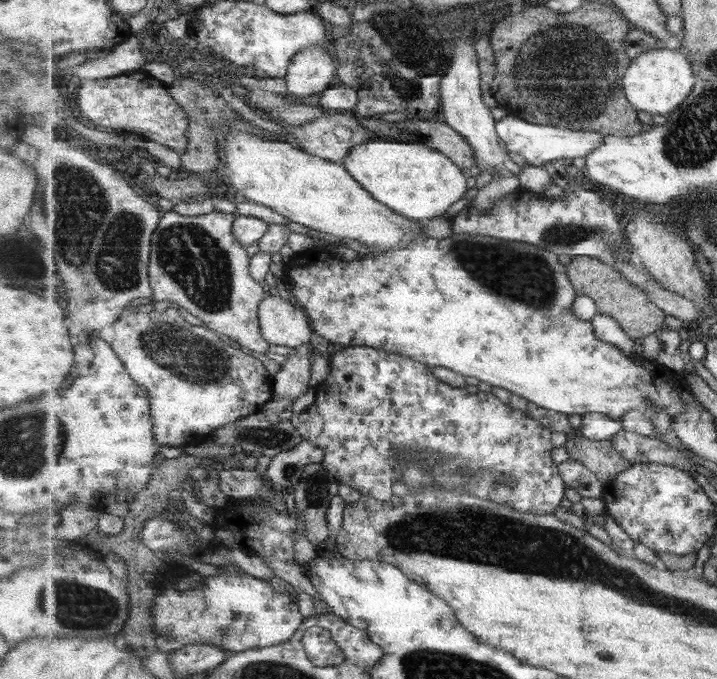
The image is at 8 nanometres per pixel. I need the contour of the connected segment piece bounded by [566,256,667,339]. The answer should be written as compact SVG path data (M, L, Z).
M577 256L566 264L566 271L578 295L589 296L599 306L599 313L609 315L633 339L643 339L649 334L657 334L665 329L667 314L634 284L631 284L614 265L589 256Z

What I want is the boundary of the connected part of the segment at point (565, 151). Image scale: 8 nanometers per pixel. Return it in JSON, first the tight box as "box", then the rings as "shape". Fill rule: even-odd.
{"box":[496,116,609,166],"shape":[[[505,116],[496,122],[496,130],[500,139],[511,153],[520,154],[529,165],[541,166],[551,160],[559,158],[577,158],[590,155],[599,145],[602,145],[609,134],[603,136],[602,132],[577,132],[577,130],[561,130],[555,126],[539,126],[532,122],[527,122],[517,116]]]}

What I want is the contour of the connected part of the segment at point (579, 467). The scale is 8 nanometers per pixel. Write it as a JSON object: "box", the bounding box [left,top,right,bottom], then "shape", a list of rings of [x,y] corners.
{"box":[558,460,605,498],"shape":[[[569,460],[558,465],[568,488],[575,489],[585,498],[602,498],[605,484],[589,467],[581,462]]]}

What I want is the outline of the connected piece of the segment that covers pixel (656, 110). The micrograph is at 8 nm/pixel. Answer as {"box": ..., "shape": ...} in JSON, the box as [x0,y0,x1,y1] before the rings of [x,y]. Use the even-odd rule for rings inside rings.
{"box":[624,44,699,114],"shape":[[[659,44],[657,48],[641,53],[632,59],[632,63],[625,71],[624,87],[626,97],[631,104],[641,112],[649,114],[667,114],[679,108],[692,93],[699,81],[695,78],[694,66],[689,58],[683,56],[679,49],[666,49]]]}

